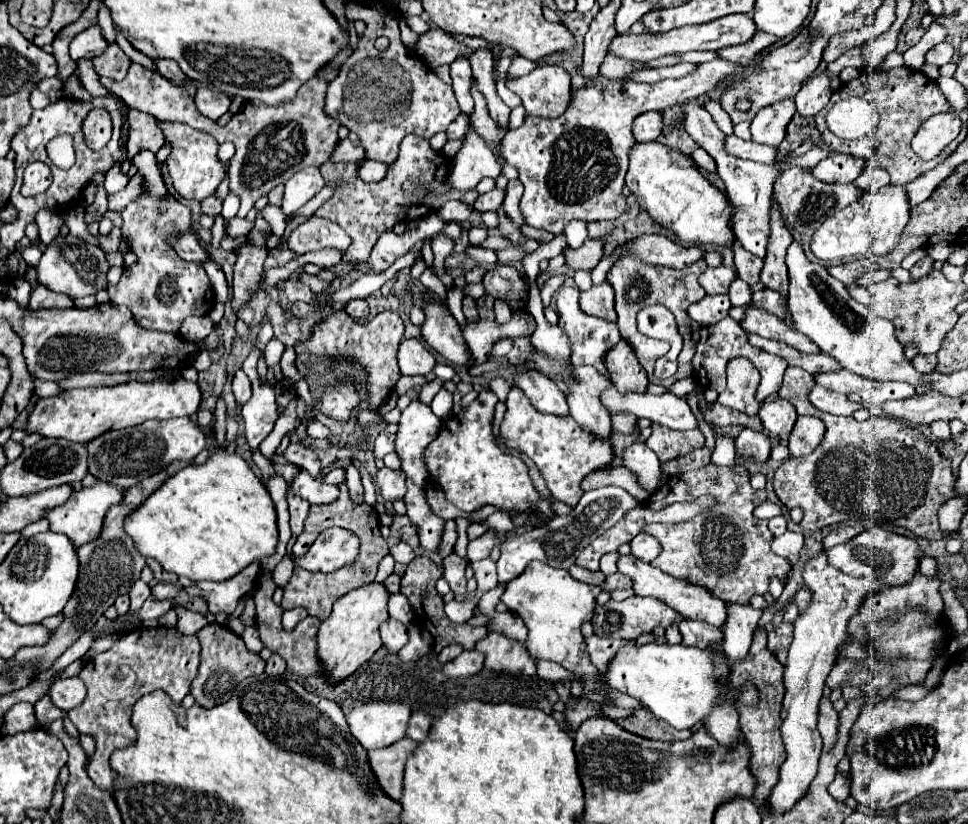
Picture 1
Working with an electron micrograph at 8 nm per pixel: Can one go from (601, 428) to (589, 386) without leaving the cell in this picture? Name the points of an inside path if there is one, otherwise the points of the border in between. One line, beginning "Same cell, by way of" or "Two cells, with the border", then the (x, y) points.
Same cell, by way of (592, 425)

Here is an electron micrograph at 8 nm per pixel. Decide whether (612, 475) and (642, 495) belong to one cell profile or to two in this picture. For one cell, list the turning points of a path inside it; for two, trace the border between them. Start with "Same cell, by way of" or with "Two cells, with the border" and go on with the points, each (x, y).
Same cell, by way of (627, 481)

